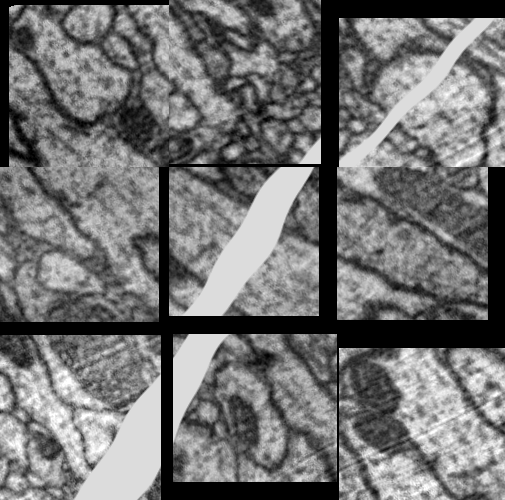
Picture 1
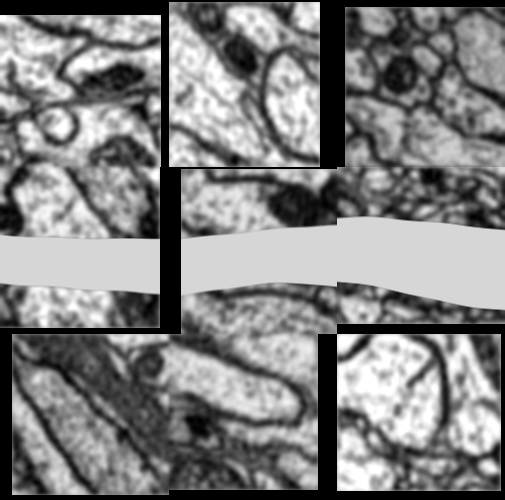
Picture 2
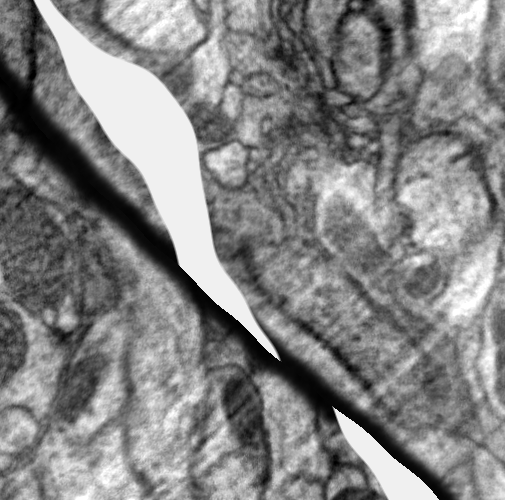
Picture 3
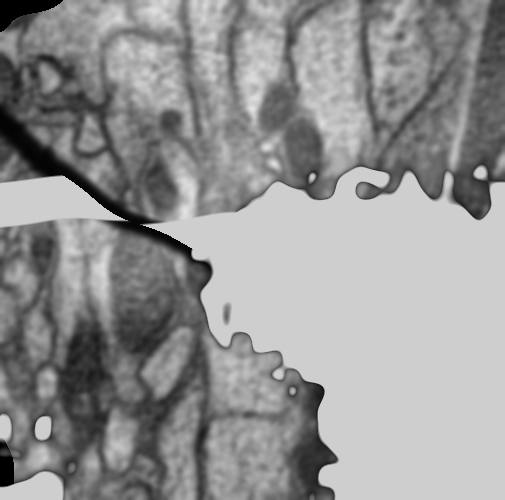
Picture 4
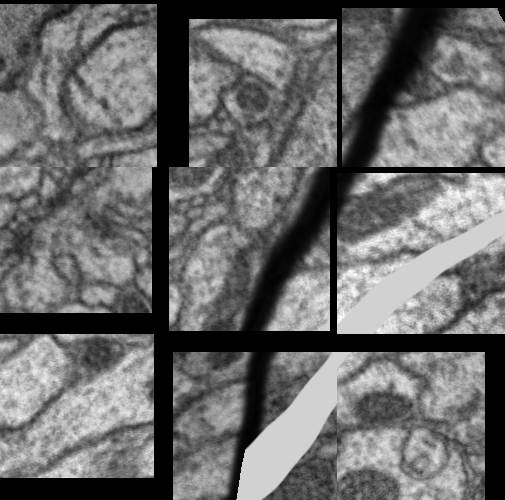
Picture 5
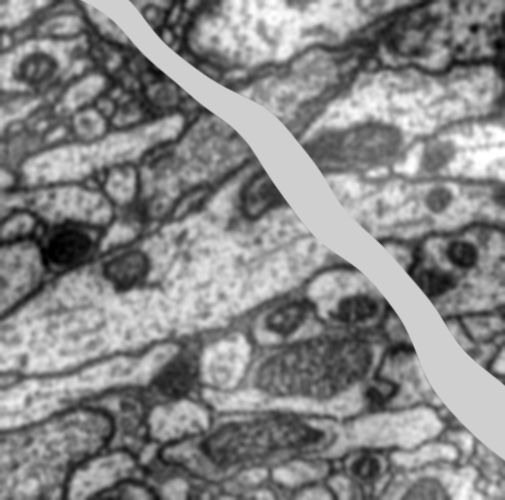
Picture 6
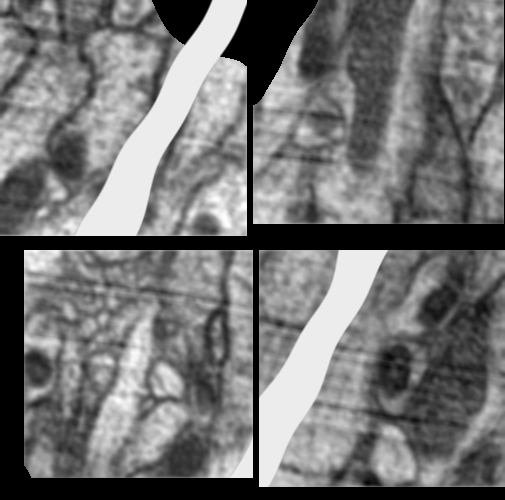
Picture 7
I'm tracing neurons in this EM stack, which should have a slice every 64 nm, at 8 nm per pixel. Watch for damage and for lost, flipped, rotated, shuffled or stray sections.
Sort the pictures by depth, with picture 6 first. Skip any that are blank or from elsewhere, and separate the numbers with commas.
6, 7, 4, 1, 2, 3, 5

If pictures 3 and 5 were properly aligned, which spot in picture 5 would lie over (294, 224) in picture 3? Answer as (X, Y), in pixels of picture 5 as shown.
(205, 217)

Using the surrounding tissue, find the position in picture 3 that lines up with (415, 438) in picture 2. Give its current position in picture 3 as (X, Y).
(407, 152)

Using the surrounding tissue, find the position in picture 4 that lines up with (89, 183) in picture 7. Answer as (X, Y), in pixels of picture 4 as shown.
(249, 128)

